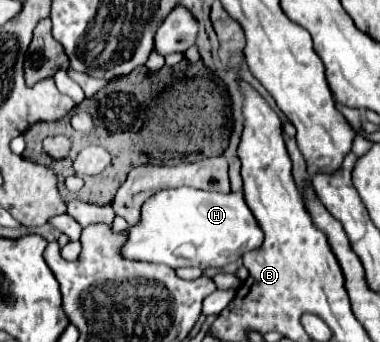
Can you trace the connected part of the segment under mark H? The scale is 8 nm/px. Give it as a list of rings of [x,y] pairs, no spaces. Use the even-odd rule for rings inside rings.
[[[189,187],[165,189],[155,193],[143,203],[141,209],[141,223],[129,227],[129,241],[123,247],[123,255],[127,259],[149,261],[149,263],[165,263],[173,269],[179,267],[199,267],[199,269],[221,269],[227,263],[233,263],[243,257],[243,253],[261,247],[263,233],[261,227],[255,223],[255,217],[247,209],[243,193],[215,193],[215,191],[199,191]]]

